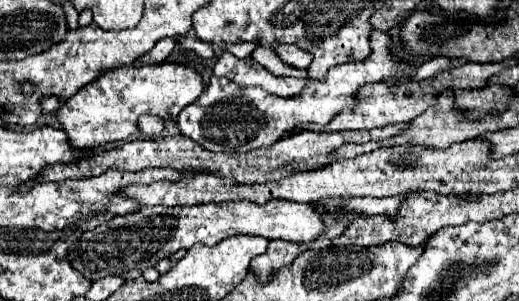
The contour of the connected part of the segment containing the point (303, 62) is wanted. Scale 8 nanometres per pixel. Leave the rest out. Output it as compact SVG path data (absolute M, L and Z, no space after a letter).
M277 44L275 50L277 50L277 54L279 54L287 64L291 64L291 66L295 66L295 68L307 68L307 66L311 64L311 60L313 60L313 56L311 56L309 52L303 52L301 48L291 46L291 44Z

